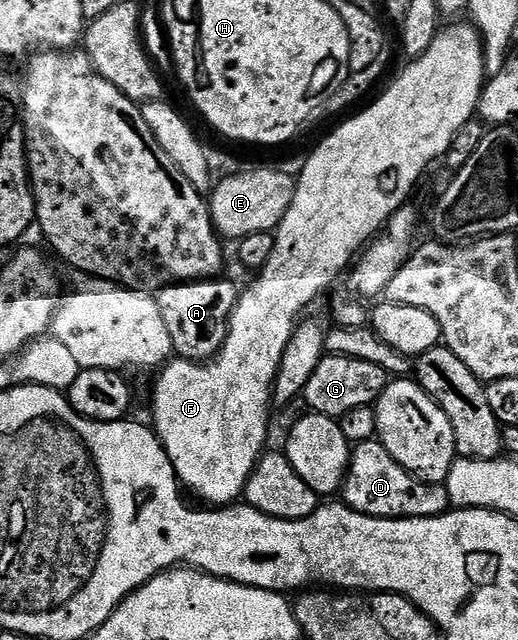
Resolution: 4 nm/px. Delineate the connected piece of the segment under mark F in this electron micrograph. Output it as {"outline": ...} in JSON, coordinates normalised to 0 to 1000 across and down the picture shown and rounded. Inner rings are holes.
{"outline":[[[875,33],[875,36],[865,42],[865,39],[853,41],[849,47],[844,50],[844,56],[836,64],[832,64],[832,70],[824,78],[813,86],[803,88],[795,95],[790,95],[790,100],[784,102],[782,106],[774,111],[774,119],[768,120],[766,125],[761,127],[759,131],[753,133],[751,138],[745,139],[743,144],[737,145],[736,150],[730,152],[728,156],[722,158],[720,163],[714,164],[712,169],[707,170],[699,180],[689,180],[683,186],[674,186],[668,189],[660,198],[651,198],[643,206],[637,208],[635,213],[629,214],[627,219],[622,220],[620,225],[614,227],[612,231],[606,233],[604,238],[597,242],[597,250],[589,255],[589,263],[581,267],[581,275],[575,272],[569,280],[569,291],[566,294],[566,313],[562,314],[562,320],[554,327],[554,333],[546,339],[546,345],[533,358],[533,370],[531,377],[531,395],[523,395],[523,408],[515,408],[515,414],[500,428],[494,431],[496,436],[488,444],[483,445],[481,450],[467,453],[463,456],[461,466],[458,469],[458,475],[454,477],[454,483],[450,484],[450,492],[442,497],[442,519],[438,520],[438,527],[434,528],[434,536],[427,542],[427,547],[419,550],[415,559],[409,564],[375,564],[371,561],[353,561],[347,558],[334,558],[324,563],[309,575],[307,583],[311,588],[303,592],[303,600],[295,605],[295,661],[292,659],[293,672],[299,675],[305,688],[319,698],[319,706],[322,708],[322,714],[330,720],[330,727],[334,728],[334,739],[342,744],[347,759],[355,763],[359,769],[375,767],[376,772],[382,773],[388,780],[398,780],[398,788],[403,789],[450,789],[459,784],[471,775],[473,759],[477,758],[477,752],[485,745],[485,739],[492,733],[492,727],[504,719],[504,713],[508,706],[514,703],[515,694],[512,694],[512,684],[519,680],[519,623],[523,630],[523,622],[531,614],[531,600],[535,597],[535,578],[542,575],[542,559],[546,558],[546,552],[554,545],[554,533],[562,533],[562,527],[566,525],[568,517],[573,516],[577,509],[577,500],[583,497],[581,484],[587,480],[597,480],[604,472],[610,470],[612,466],[618,464],[620,459],[625,458],[627,453],[633,452],[635,447],[641,445],[643,441],[649,439],[651,434],[664,431],[668,428],[670,419],[683,409],[685,400],[741,356],[743,350],[749,348],[753,339],[757,339],[766,328],[778,322],[784,322],[792,316],[790,303],[797,298],[797,291],[803,289],[805,284],[813,280],[813,272],[819,270],[820,266],[826,264],[828,259],[834,258],[836,253],[857,250],[859,241],[863,239],[863,233],[871,233],[871,220],[878,214],[878,208],[886,208],[886,202],[894,202],[894,195],[902,195],[902,189],[909,189],[921,180],[921,159],[927,155],[927,145],[936,136],[936,128],[940,125],[940,119],[936,114],[936,75],[929,72],[929,52],[921,47],[919,41],[911,34],[900,33],[900,36],[890,36],[898,33]]]}

